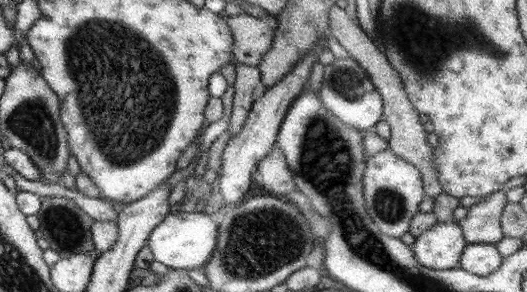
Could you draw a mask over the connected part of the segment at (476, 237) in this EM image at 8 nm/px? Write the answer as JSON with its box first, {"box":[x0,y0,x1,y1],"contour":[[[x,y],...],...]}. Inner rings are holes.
{"box":[457,191,506,245],"contour":[[[503,191],[483,196],[479,203],[467,208],[467,215],[457,220],[465,245],[487,243],[495,245],[502,237],[500,218],[506,205]]]}

